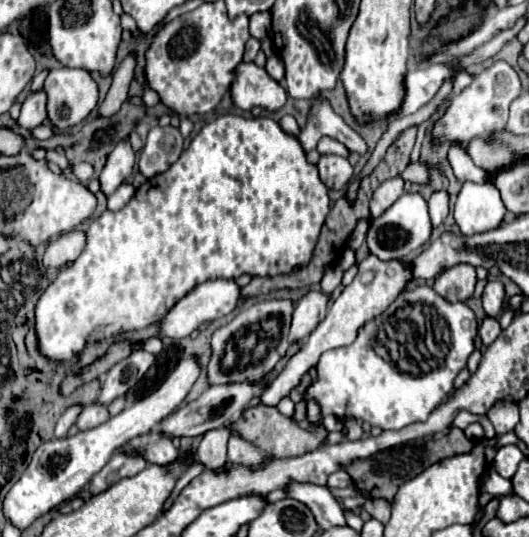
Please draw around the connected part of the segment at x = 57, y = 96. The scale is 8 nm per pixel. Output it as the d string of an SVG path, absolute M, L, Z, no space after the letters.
M59 68L45 80L47 112L53 126L67 130L81 122L99 102L99 86L87 70Z

